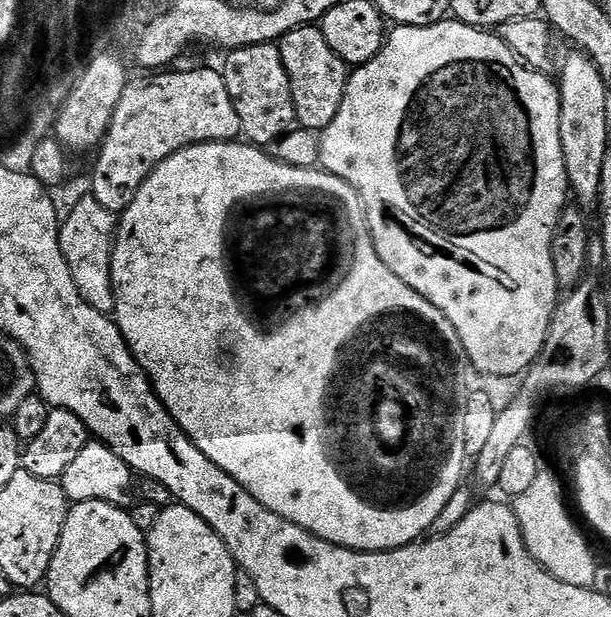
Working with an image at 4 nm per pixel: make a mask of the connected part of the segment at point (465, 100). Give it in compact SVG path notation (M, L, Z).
M445 18L437 24L421 28L396 26L387 33L379 54L370 62L359 65L349 75L342 104L338 106L338 114L334 114L334 122L330 122L330 126L319 133L319 167L342 178L354 189L367 220L370 218L370 206L378 204L380 216L388 218L388 226L414 228L414 232L420 232L418 246L422 248L414 254L410 254L406 246L402 246L402 254L400 250L394 252L394 248L382 248L382 240L375 244L378 254L387 259L390 270L394 270L394 274L398 274L398 278L402 278L410 290L430 301L448 319L450 326L454 326L456 337L462 342L467 363L472 363L484 376L519 377L527 373L544 349L548 327L558 303L558 285L550 246L560 215L569 203L570 191L559 138L560 89L555 83L551 84L544 74L543 71L525 66L513 54L510 46L506 46L506 42L502 42L502 38L492 30L475 28L455 18Z

